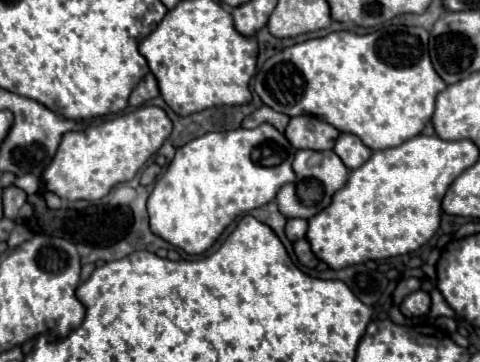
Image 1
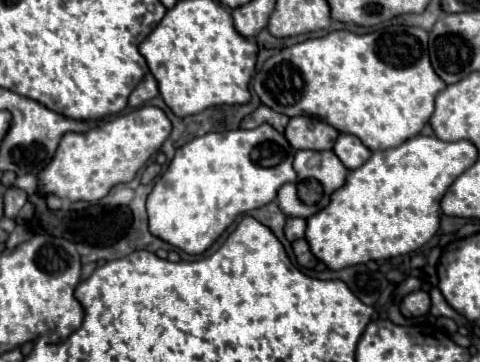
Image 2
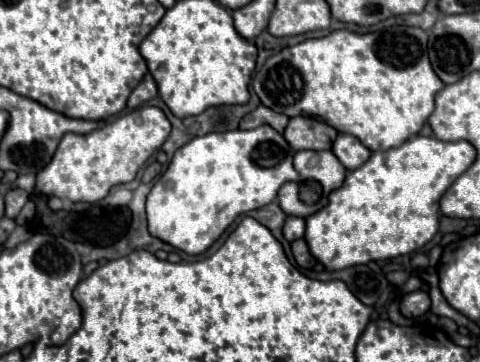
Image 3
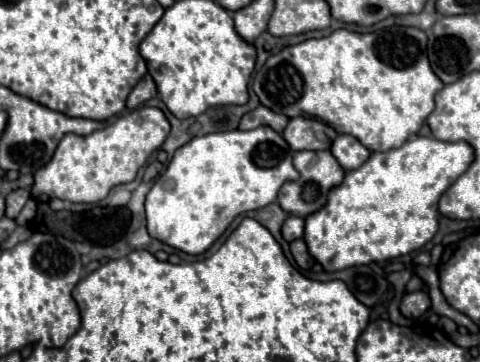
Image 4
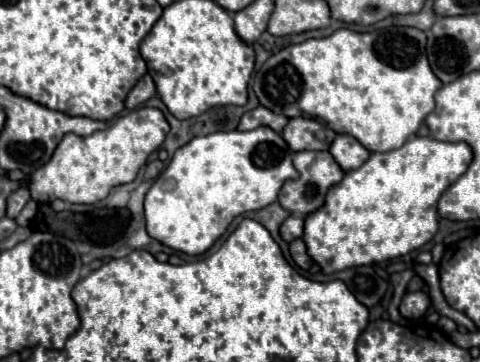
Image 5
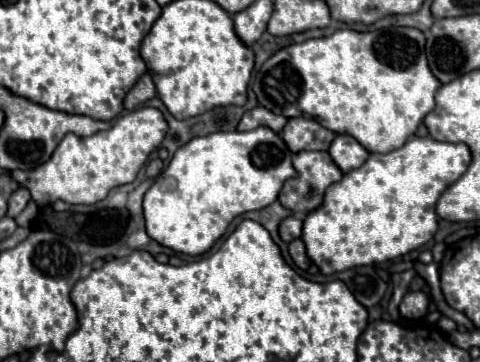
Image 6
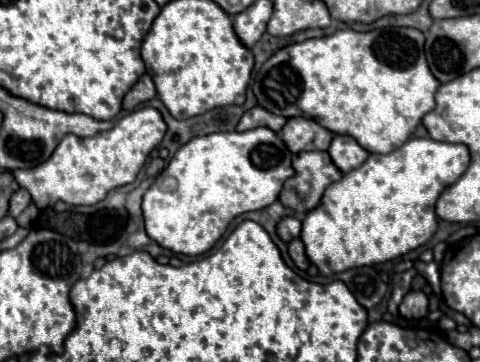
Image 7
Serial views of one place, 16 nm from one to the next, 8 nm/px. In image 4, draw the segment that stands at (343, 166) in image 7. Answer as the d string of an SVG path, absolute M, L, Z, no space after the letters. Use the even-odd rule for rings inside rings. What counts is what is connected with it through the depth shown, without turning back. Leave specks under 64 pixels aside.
M338 134L336 140L332 142L330 152L346 172L360 168L360 164L364 164L364 160L368 160L370 156L370 150L348 134Z

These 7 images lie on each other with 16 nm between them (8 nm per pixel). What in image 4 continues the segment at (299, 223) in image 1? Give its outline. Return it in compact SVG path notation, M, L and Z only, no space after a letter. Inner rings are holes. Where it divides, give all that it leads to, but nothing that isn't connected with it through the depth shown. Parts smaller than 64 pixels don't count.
M288 216L282 224L282 238L286 242L292 242L296 238L302 238L302 234L304 234L304 218Z

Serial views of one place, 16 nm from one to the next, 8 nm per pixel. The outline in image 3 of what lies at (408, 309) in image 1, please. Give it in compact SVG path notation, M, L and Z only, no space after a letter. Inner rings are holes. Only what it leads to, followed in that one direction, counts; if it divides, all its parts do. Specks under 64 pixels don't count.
M410 292L402 298L400 302L400 312L406 316L406 318L420 318L428 312L430 308L430 296L426 292Z

